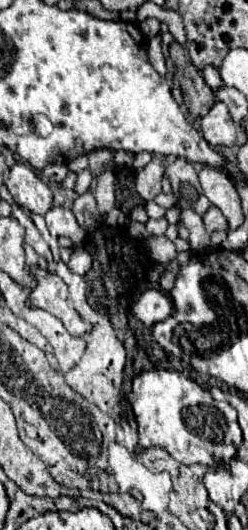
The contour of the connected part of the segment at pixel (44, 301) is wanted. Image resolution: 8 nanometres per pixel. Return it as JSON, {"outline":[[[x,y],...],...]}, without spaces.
{"outline":[[[37,270],[35,278],[37,278],[37,286],[33,288],[33,292],[27,300],[27,304],[31,308],[41,308],[41,310],[47,310],[53,316],[57,316],[65,324],[65,328],[71,336],[83,336],[83,334],[91,332],[91,324],[85,322],[77,314],[77,310],[73,308],[73,302],[69,298],[67,284],[59,276],[49,274],[45,270]]]}

